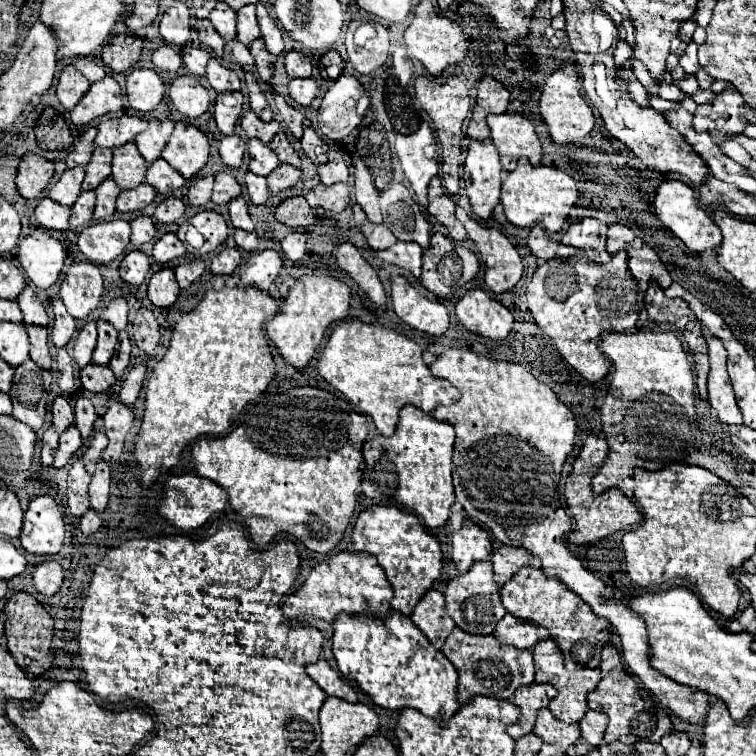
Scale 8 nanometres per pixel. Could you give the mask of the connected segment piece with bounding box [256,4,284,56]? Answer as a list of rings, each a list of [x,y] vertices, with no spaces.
[[[256,4],[256,16],[258,16],[258,26],[260,26],[260,32],[262,32],[262,40],[264,40],[266,50],[270,54],[274,54],[274,56],[284,54],[282,32],[280,32],[278,24],[270,18],[270,14],[268,14],[264,4]]]

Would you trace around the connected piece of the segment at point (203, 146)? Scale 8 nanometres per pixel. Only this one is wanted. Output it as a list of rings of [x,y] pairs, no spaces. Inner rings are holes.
[[[176,122],[172,138],[162,152],[162,158],[186,180],[190,180],[206,166],[208,154],[210,146],[206,134],[190,124]]]

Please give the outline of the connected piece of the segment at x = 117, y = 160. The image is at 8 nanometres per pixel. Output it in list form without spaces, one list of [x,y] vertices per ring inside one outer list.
[[[128,142],[114,152],[112,160],[112,180],[122,188],[122,190],[132,190],[144,182],[144,174],[148,170],[148,162],[140,156],[138,148],[134,142]]]

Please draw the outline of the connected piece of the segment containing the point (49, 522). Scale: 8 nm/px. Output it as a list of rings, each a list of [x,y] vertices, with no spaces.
[[[38,496],[24,512],[20,544],[30,554],[52,556],[62,550],[64,532],[60,506],[50,496]]]

